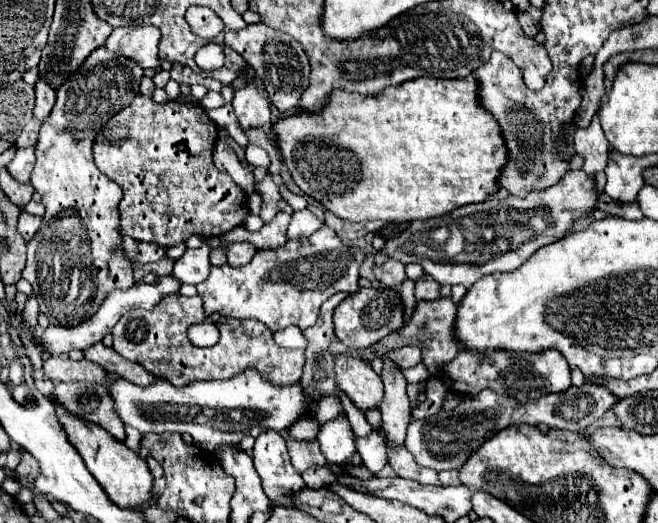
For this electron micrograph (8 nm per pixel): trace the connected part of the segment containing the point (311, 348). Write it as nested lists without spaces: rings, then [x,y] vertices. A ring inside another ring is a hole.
[[[333,295],[321,305],[321,315],[317,323],[309,329],[303,331],[307,339],[305,347],[305,365],[303,365],[303,375],[299,379],[305,397],[319,401],[321,397],[335,395],[337,393],[337,383],[335,383],[335,355],[331,353],[331,343],[335,339],[331,315],[333,309],[343,301],[347,295]]]

